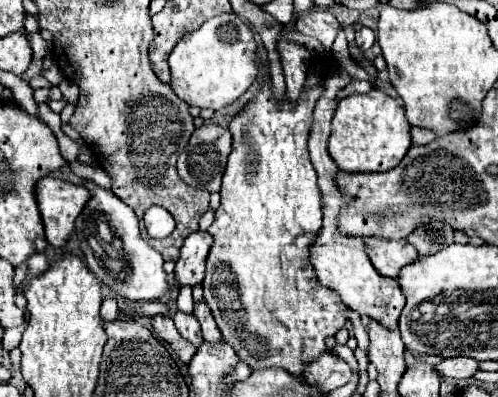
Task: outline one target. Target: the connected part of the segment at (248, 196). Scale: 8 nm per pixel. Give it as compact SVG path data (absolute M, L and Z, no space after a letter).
M313 65L313 69L317 72L318 83L308 92L302 92L300 100L296 106L292 106L288 102L288 98L284 102L276 102L274 96L272 96L272 84L270 82L264 82L260 86L260 92L244 106L242 112L238 112L234 116L234 120L230 122L230 134L232 134L232 152L228 156L228 166L224 170L224 178L222 178L222 188L220 188L220 208L216 210L216 218L214 218L214 224L210 226L210 236L214 238L214 246L208 254L208 262L206 262L206 278L202 282L202 288L204 288L204 298L206 298L206 304L222 332L222 338L226 338L226 342L234 348L234 352L238 354L238 358L248 364L252 370L258 370L258 368L270 368L270 366L280 366L284 368L288 374L296 376L296 378L302 378L302 372L306 368L306 364L318 360L328 348L326 348L326 338L334 336L346 322L344 318L344 304L342 300L338 298L338 294L334 294L334 290L322 286L318 282L318 276L310 264L310 246L314 244L316 236L318 236L318 230L322 228L322 204L320 204L320 190L318 190L318 184L316 184L316 172L312 170L312 164L310 164L310 154L308 154L308 134L310 134L310 126L312 126L312 110L314 110L314 104L316 100L320 98L323 90L323 79L325 71L322 65Z

